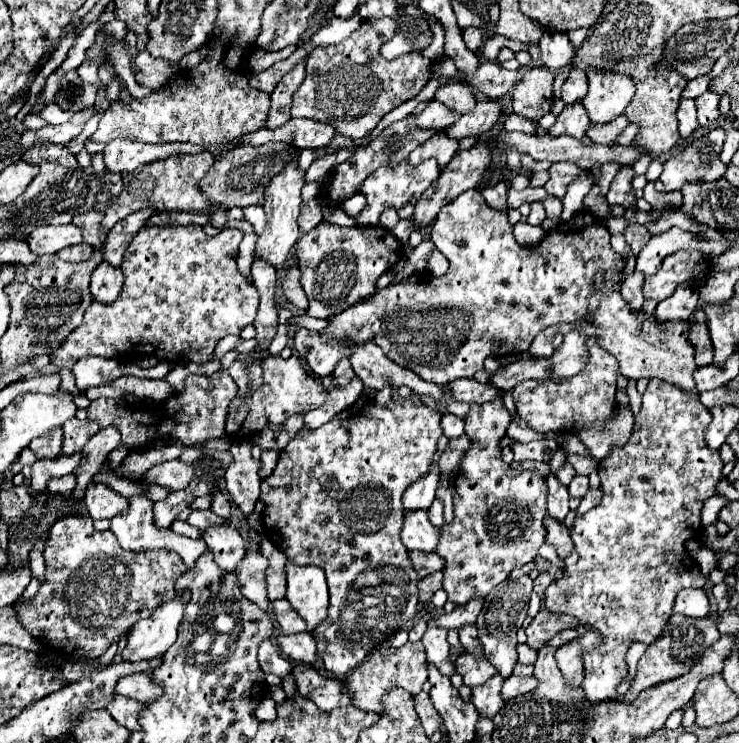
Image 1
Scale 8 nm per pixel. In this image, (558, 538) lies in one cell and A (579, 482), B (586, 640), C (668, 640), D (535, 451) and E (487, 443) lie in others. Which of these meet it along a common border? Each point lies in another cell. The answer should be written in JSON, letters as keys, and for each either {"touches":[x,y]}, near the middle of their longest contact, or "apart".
{"A":"apart","B":"apart","C":"apart","D":"apart","E":{"touches":[544,528]}}

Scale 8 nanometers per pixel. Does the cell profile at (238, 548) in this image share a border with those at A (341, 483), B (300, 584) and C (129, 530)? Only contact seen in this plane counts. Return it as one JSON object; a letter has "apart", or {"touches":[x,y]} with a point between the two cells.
{"A":"apart","B":"apart","C":{"touches":[204,541]}}

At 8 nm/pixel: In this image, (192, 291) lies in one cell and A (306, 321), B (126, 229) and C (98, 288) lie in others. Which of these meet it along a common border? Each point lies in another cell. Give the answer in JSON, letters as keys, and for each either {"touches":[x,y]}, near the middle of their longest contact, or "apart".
{"A":"apart","B":{"touches":[129,243]},"C":{"touches":[120,292]}}

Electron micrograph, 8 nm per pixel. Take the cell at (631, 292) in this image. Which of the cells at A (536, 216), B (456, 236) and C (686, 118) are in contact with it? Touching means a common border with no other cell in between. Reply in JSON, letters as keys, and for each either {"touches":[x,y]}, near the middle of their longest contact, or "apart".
{"A":"apart","B":{"touches":[626,301]},"C":"apart"}

